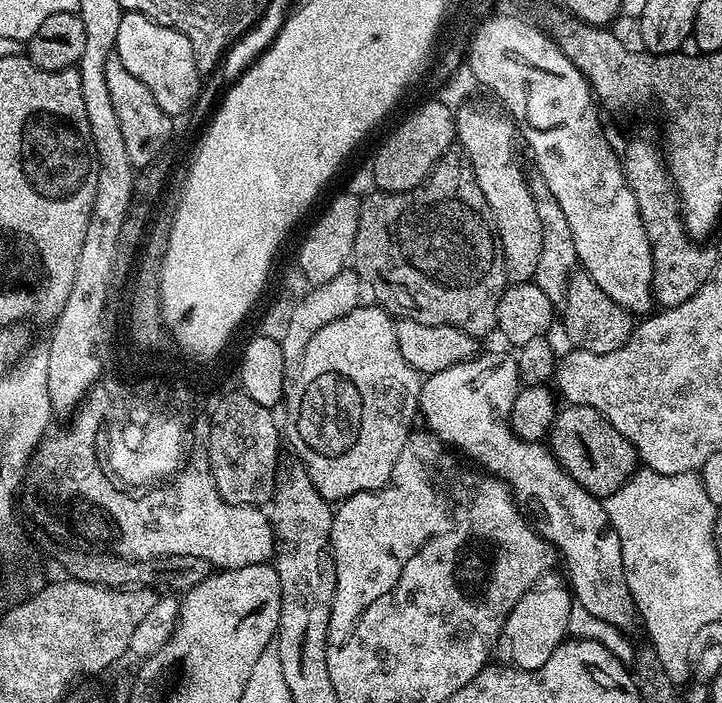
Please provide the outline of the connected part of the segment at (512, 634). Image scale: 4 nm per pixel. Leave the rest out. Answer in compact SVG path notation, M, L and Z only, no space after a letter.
M551 572L540 578L531 591L518 600L514 610L507 616L496 647L501 663L529 672L544 666L558 645L564 642L574 600L565 579L556 575L557 573Z

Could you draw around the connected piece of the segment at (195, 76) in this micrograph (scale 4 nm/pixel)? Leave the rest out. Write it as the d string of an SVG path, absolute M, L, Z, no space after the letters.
M141 12L124 13L122 22L118 26L114 55L122 58L122 66L126 66L126 70L130 70L130 74L134 74L134 78L138 78L138 82L146 85L146 90L150 90L150 94L154 94L154 102L158 102L158 106L162 106L162 110L170 117L179 118L183 112L190 111L192 103L200 96L202 74L194 62L194 46L190 46L190 38L186 38L186 34L182 34L178 30L154 22Z

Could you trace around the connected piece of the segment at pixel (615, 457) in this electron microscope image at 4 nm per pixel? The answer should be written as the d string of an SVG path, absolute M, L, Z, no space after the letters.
M568 404L561 407L557 411L551 430L548 431L546 444L551 448L556 461L563 466L564 472L570 474L570 478L574 478L578 486L582 486L590 495L597 498L606 498L614 494L614 490L621 488L638 468L636 447L626 438L622 438L622 434L618 434L618 430L610 426L610 422L602 413L590 406Z

